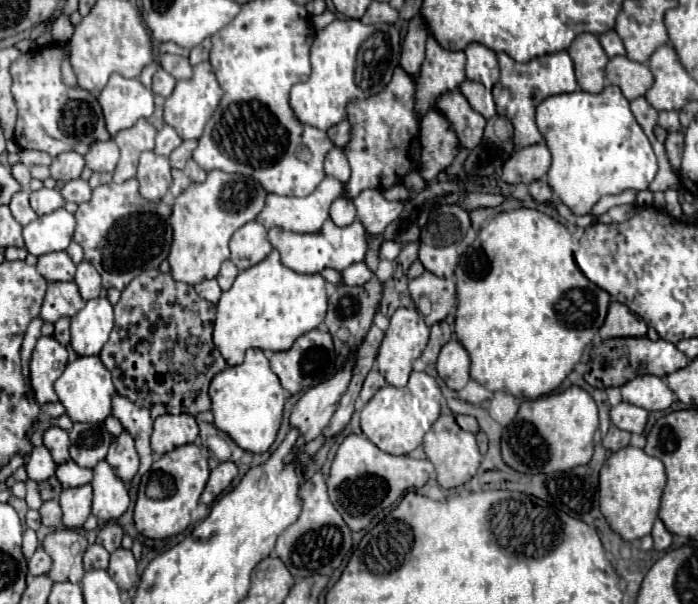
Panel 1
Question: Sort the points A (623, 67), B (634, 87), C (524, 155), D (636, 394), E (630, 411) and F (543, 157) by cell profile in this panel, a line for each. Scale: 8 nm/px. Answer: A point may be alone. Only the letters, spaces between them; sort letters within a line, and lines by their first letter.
A B
C F
D
E

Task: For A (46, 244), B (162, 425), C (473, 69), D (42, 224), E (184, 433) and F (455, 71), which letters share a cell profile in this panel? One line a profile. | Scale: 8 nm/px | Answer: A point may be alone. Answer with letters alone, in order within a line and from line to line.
A D
B E
C
F

